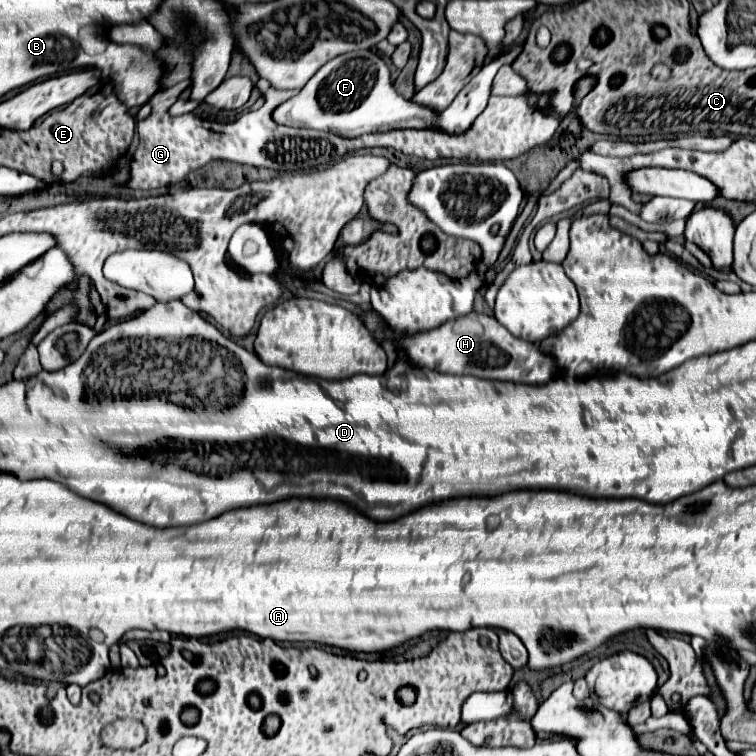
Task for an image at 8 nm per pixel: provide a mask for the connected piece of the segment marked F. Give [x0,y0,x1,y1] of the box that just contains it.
[272,46,522,138]

